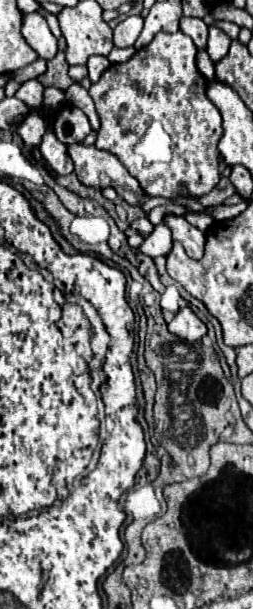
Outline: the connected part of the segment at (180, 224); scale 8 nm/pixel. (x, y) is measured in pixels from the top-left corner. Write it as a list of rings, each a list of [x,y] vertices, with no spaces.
[[[166,214],[164,224],[172,230],[172,238],[184,246],[190,258],[198,260],[204,254],[204,242],[206,242],[204,232],[200,232],[196,226],[188,224],[182,216],[176,214]]]

